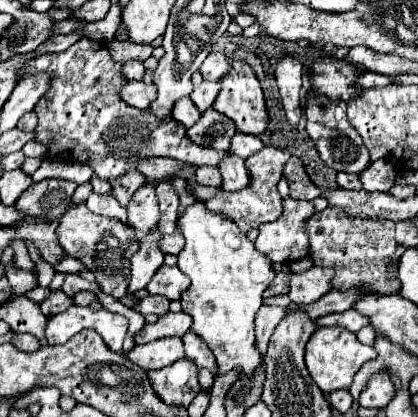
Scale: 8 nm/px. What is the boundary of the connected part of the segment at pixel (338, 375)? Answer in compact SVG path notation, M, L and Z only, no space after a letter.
M330 326L330 328L318 328L312 338L308 340L306 344L306 366L308 366L308 372L314 380L316 386L322 388L324 394L330 394L334 390L348 390L352 380L354 380L354 374L370 360L376 358L376 350L372 346L366 346L366 344L360 344L356 334L340 328L340 326Z

